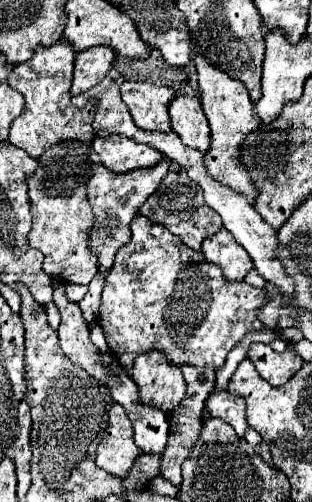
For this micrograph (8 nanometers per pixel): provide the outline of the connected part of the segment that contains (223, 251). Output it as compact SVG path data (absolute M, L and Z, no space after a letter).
M224 227L216 235L202 241L202 253L206 261L220 265L224 275L230 277L230 281L244 279L244 275L252 269L252 259Z

